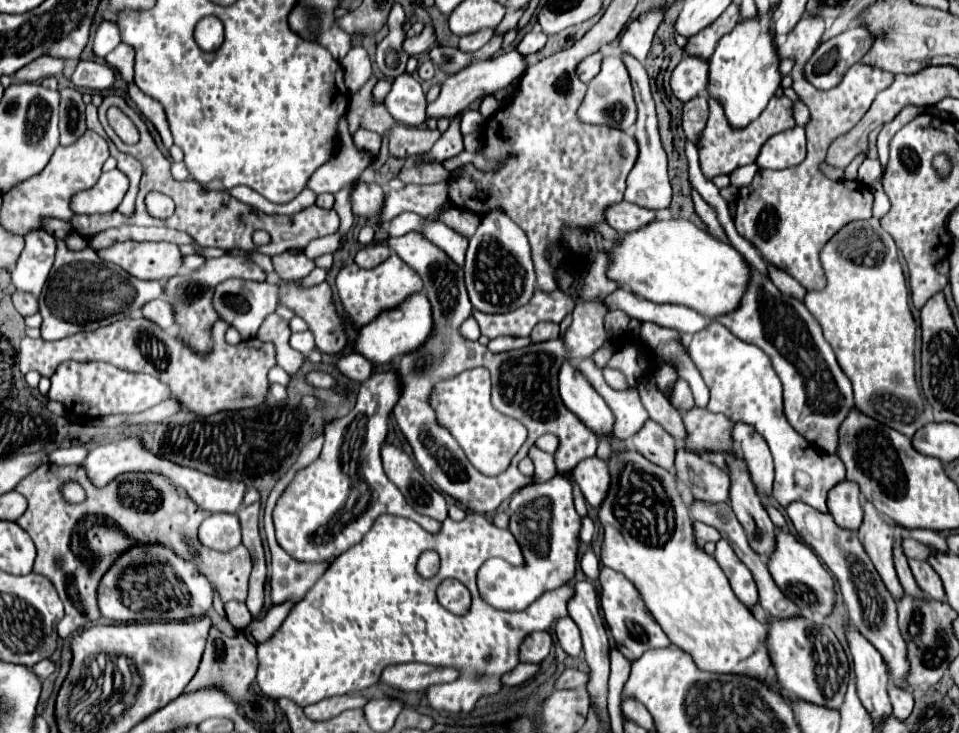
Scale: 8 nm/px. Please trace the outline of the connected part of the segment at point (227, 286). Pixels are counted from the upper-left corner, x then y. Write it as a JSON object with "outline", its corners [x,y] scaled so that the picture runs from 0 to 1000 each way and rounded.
{"outline":[[[236,381],[225,389],[221,416],[231,438],[236,438],[240,446],[246,446],[252,465],[265,462],[269,446],[273,443],[275,432],[282,430],[290,416],[290,392],[269,383],[254,383],[254,381]]]}

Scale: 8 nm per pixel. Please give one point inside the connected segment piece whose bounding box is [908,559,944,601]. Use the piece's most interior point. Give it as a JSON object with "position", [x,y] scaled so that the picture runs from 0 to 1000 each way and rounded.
{"position":[967,790]}

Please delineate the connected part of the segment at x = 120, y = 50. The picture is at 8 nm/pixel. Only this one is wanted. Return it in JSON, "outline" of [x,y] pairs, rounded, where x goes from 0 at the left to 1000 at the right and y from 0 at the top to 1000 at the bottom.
{"outline":[[[125,59],[119,70],[115,70],[111,75],[111,83],[113,83],[115,91],[123,94],[129,108],[138,108],[138,102],[140,102],[140,78],[142,78],[140,67],[133,64],[131,59]]]}

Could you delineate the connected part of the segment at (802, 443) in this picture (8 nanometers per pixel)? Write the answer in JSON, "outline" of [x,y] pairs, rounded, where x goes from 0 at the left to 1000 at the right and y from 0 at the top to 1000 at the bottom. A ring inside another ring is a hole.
{"outline":[[[742,438],[722,460],[717,482],[740,531],[736,558],[742,563],[753,563],[763,574],[778,574],[799,599],[807,623],[805,678],[818,694],[828,683],[836,683],[855,700],[863,700],[861,675],[870,662],[880,656],[880,634],[872,621],[849,613],[840,596],[834,596],[834,591],[826,585],[815,558],[815,523],[807,509],[801,484],[797,484],[797,479],[788,471],[763,457],[749,438]]]}

